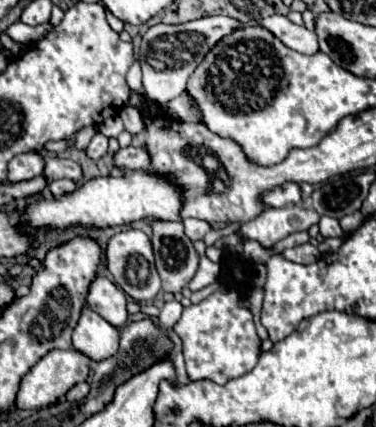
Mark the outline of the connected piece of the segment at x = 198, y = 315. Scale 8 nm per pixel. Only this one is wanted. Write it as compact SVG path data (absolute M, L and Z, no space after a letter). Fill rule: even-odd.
M231 255L225 259L225 273L221 279L221 291L211 293L205 301L183 309L181 319L173 325L173 331L183 343L183 357L189 379L211 379L219 385L233 377L241 377L251 371L261 357L261 339L255 331L253 315L241 307L243 293L253 281L253 263Z

